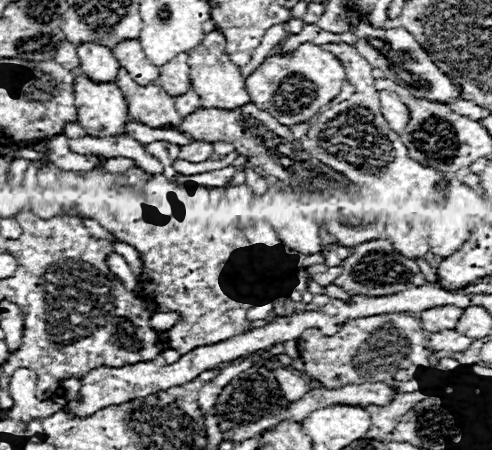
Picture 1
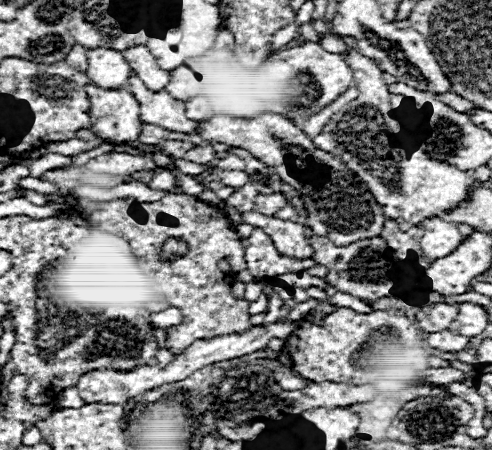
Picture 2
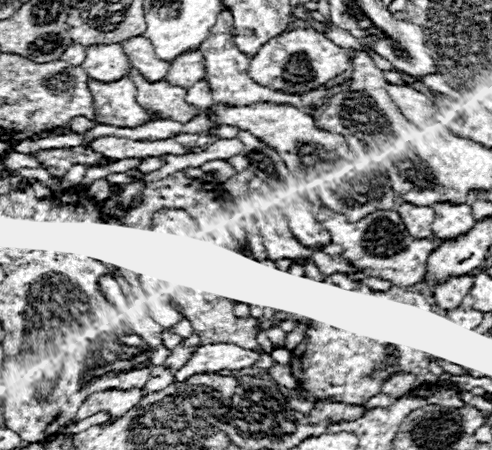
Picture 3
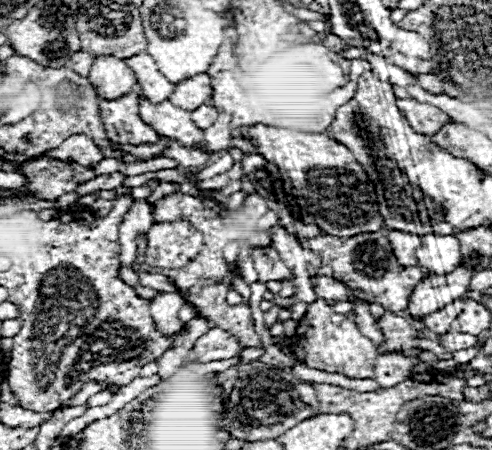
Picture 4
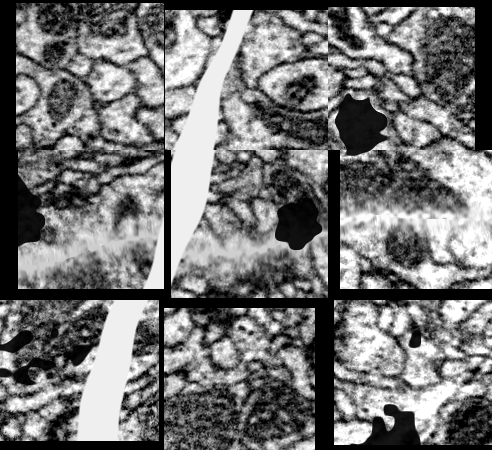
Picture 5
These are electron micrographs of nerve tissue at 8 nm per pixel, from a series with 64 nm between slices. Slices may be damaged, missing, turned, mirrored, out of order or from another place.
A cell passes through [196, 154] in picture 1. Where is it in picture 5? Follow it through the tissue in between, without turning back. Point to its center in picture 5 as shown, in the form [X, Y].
[66, 109]

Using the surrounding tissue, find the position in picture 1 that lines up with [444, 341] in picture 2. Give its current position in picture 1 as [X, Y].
[452, 342]

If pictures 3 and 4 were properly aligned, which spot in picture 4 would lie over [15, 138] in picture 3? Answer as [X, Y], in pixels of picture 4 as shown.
[17, 156]

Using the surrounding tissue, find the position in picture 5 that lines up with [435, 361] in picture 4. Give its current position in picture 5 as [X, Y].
[472, 363]

